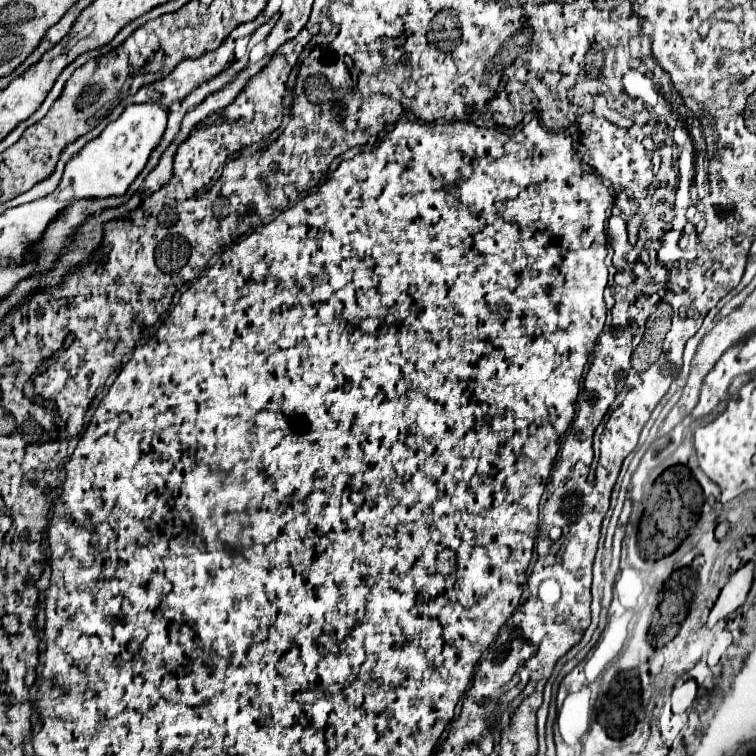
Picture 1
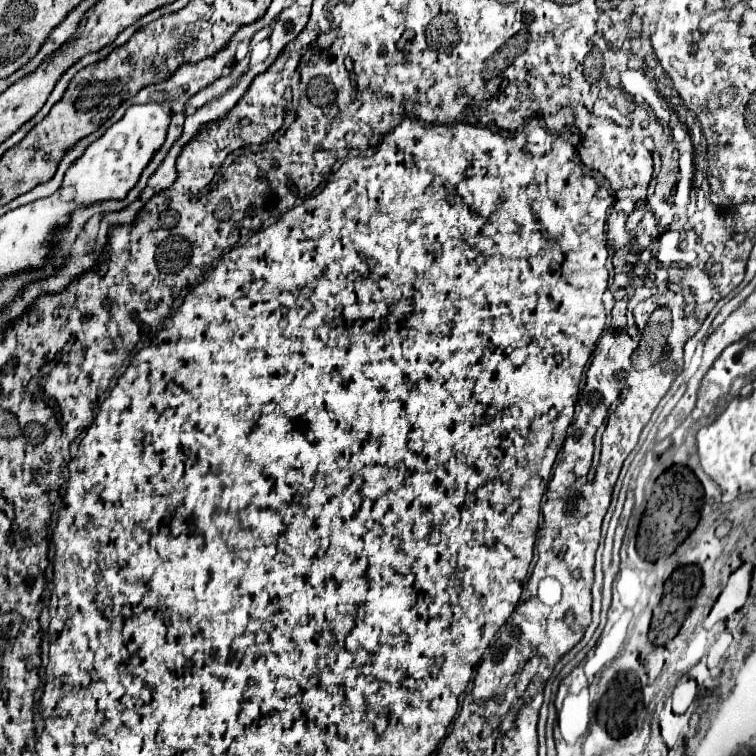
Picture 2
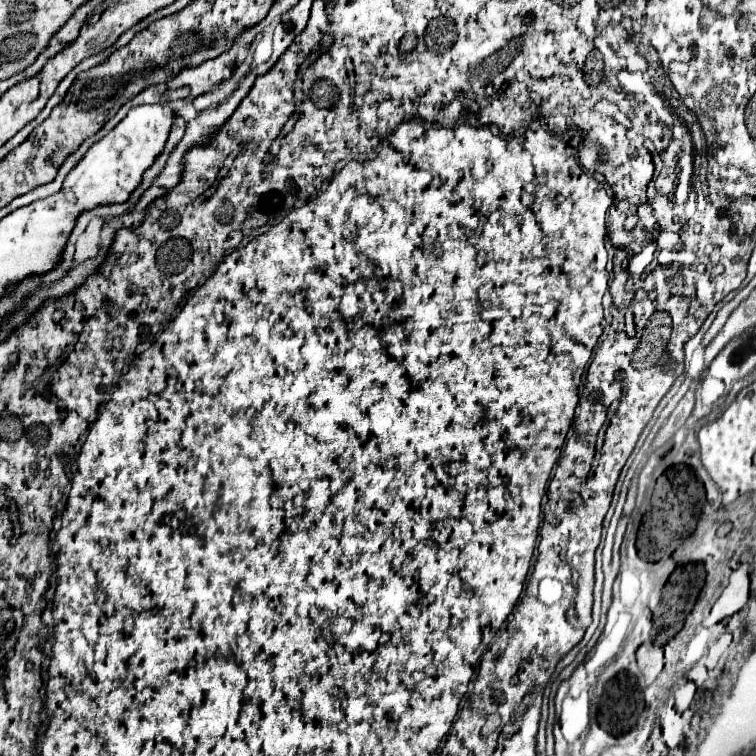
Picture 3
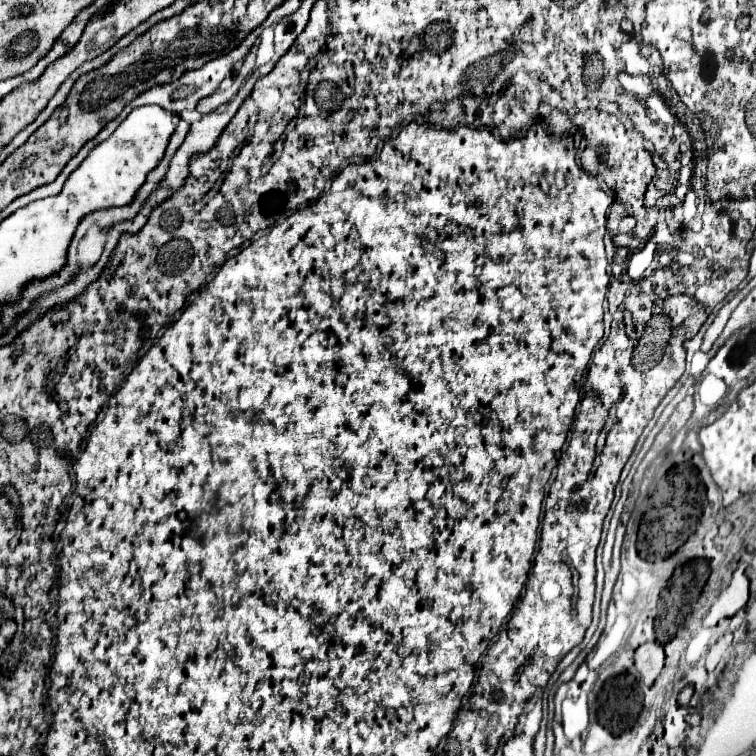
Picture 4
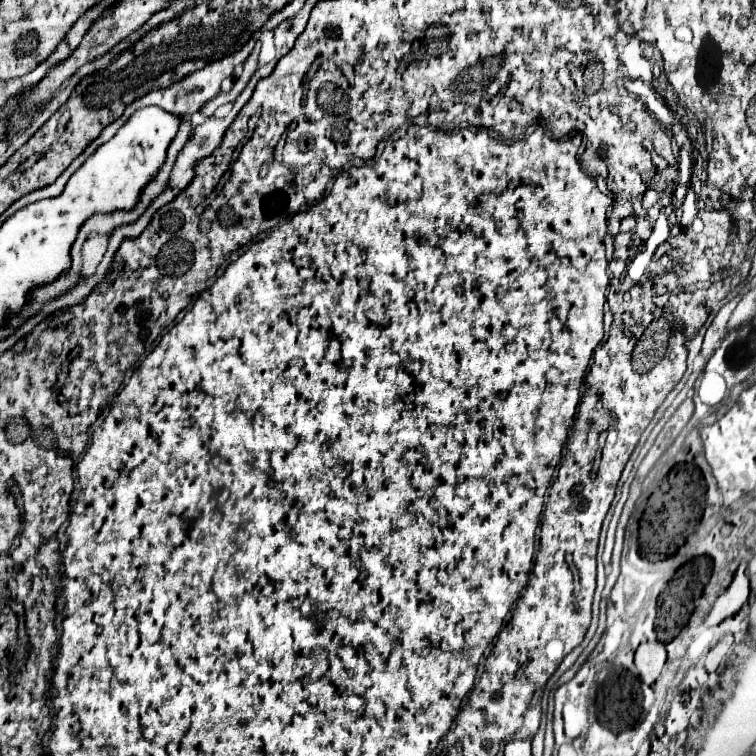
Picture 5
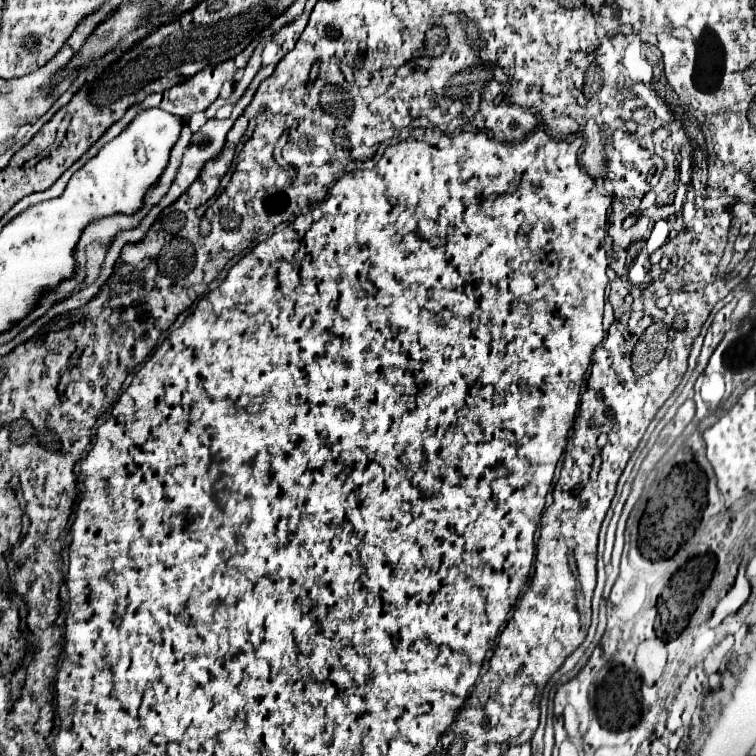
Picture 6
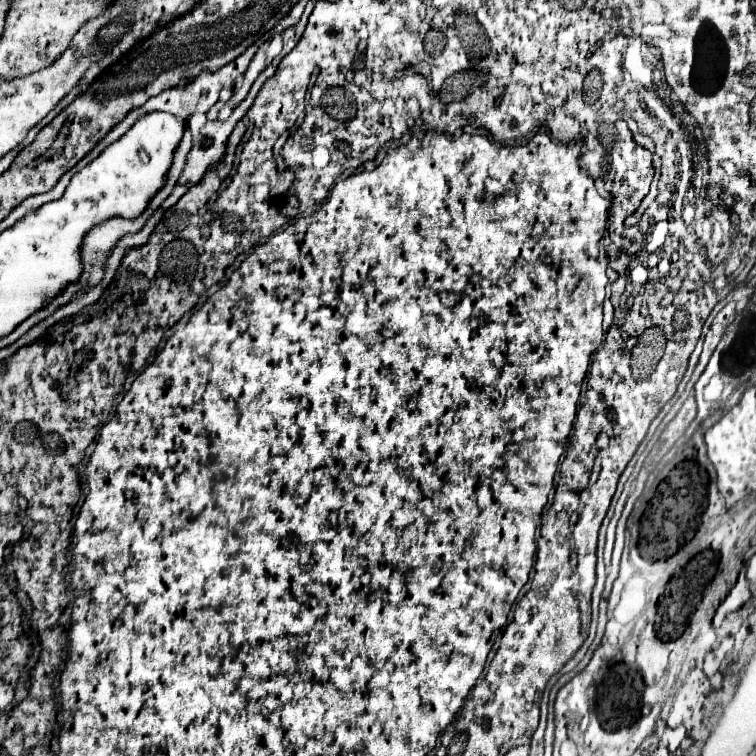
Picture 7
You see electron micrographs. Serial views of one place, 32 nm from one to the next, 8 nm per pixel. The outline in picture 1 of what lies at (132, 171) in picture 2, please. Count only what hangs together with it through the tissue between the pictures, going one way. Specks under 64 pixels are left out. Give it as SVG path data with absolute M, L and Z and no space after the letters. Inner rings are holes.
M130 104L122 112L122 116L108 124L106 130L88 142L76 160L76 172L80 172L80 164L88 168L88 180L80 180L76 176L76 196L72 200L90 200L90 198L108 198L108 196L124 196L136 176L144 170L152 150L160 144L168 122L168 110L160 104Z

